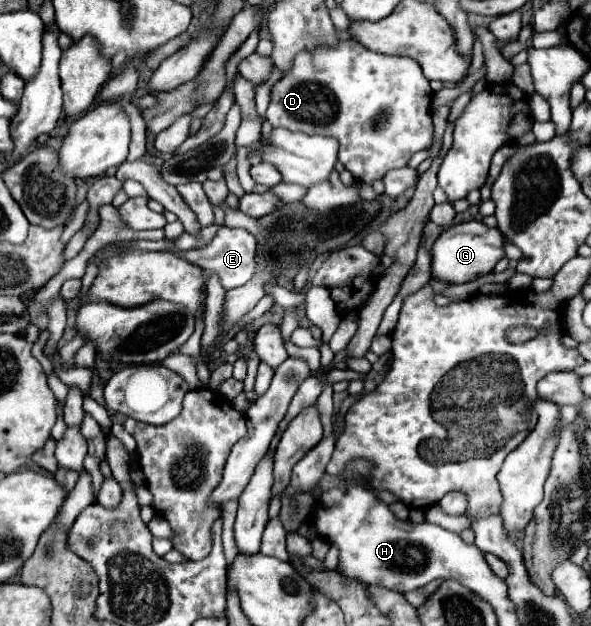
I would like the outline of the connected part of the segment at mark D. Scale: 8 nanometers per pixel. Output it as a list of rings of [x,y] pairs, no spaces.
[[[353,40],[339,41],[335,46],[319,46],[315,48],[315,52],[299,52],[293,60],[293,66],[291,70],[287,72],[287,76],[283,76],[281,80],[277,80],[271,88],[271,94],[269,94],[269,108],[265,112],[265,120],[275,128],[275,126],[281,126],[281,128],[287,128],[287,130],[293,130],[293,132],[303,132],[303,134],[319,134],[319,136],[333,136],[339,140],[339,162],[353,172],[355,180],[357,182],[365,182],[365,184],[371,184],[373,180],[381,180],[391,168],[401,168],[401,166],[407,166],[409,158],[423,150],[423,148],[429,148],[431,142],[433,142],[433,122],[431,122],[431,96],[433,96],[433,90],[429,86],[429,80],[425,78],[425,74],[421,72],[421,66],[407,58],[407,56],[387,56],[387,54],[379,54],[379,52],[371,52],[367,50],[365,46]]]

